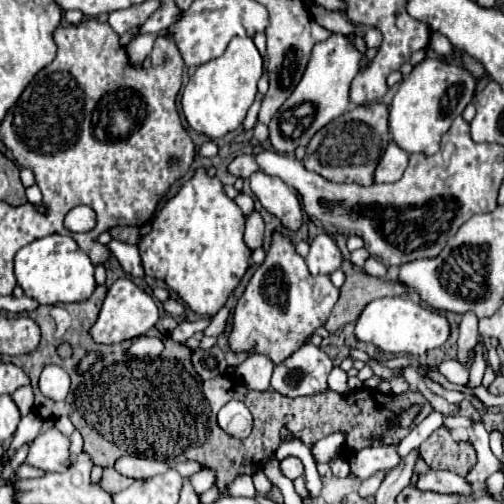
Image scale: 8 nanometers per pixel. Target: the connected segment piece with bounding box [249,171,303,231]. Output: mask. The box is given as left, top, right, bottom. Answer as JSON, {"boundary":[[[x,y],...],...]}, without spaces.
{"boundary":[[[257,171],[251,175],[251,191],[257,195],[261,205],[275,215],[287,231],[299,231],[303,225],[303,211],[297,191],[285,181]]]}

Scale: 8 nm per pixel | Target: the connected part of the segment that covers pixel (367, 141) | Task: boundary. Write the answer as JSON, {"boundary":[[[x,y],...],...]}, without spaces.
{"boundary":[[[371,103],[355,105],[329,125],[319,129],[307,145],[303,165],[307,171],[319,173],[321,177],[335,183],[361,183],[373,185],[373,171],[383,155],[383,141],[389,135],[389,105]]]}

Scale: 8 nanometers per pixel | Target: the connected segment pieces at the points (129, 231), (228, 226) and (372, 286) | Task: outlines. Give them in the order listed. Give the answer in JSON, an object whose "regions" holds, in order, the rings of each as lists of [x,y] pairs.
{"regions":[[[[113,227],[109,229],[111,237],[125,243],[137,243],[139,241],[139,227]]],[[[197,169],[195,177],[157,211],[153,231],[139,243],[145,275],[165,281],[195,315],[213,317],[249,269],[251,249],[243,241],[245,219],[237,203],[223,193],[221,181]]],[[[343,261],[343,271],[347,275],[339,303],[333,309],[331,319],[327,321],[327,329],[339,329],[343,323],[349,323],[359,317],[365,303],[371,303],[377,297],[391,297],[391,295],[407,295],[407,287],[403,283],[391,283],[389,279],[375,279],[371,275],[363,275],[353,269],[351,261]]]]}

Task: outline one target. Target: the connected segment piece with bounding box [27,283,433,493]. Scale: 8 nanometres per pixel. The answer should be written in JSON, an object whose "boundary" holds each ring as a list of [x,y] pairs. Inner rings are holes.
{"boundary":[[[97,285],[97,289],[93,291],[93,295],[85,301],[79,301],[79,303],[71,303],[71,305],[65,305],[67,311],[71,311],[71,317],[73,317],[73,325],[71,329],[67,331],[67,343],[71,343],[73,347],[73,355],[69,359],[61,359],[57,353],[55,353],[55,345],[59,345],[59,341],[55,343],[55,339],[51,339],[51,359],[49,359],[49,353],[43,353],[47,349],[37,349],[33,353],[27,355],[27,373],[31,377],[31,385],[35,389],[35,413],[43,419],[57,419],[61,415],[71,415],[73,421],[81,421],[83,425],[75,425],[81,433],[83,433],[83,439],[85,439],[85,451],[93,457],[93,463],[95,465],[101,465],[101,467],[107,467],[107,465],[113,465],[117,459],[121,457],[127,457],[127,455],[139,455],[139,457],[145,457],[145,459],[157,459],[157,461],[167,461],[167,463],[185,463],[185,461],[197,461],[201,465],[201,469],[209,469],[215,473],[215,487],[219,489],[219,493],[225,493],[225,487],[229,483],[233,483],[233,479],[237,479],[237,475],[253,475],[257,473],[259,469],[265,467],[265,463],[275,455],[275,451],[279,449],[281,445],[281,429],[287,425],[287,431],[289,431],[289,437],[291,439],[299,439],[303,441],[305,445],[311,445],[315,441],[319,441],[321,437],[327,437],[327,435],[333,435],[333,433],[345,433],[345,443],[343,443],[343,457],[349,457],[357,451],[361,451],[363,447],[371,445],[373,443],[373,435],[375,433],[381,433],[381,425],[385,419],[389,419],[391,415],[395,415],[397,411],[413,405],[413,403],[419,403],[423,405],[423,411],[419,413],[417,421],[423,421],[431,411],[433,407],[429,407],[429,401],[421,395],[421,393],[415,393],[415,391],[407,391],[403,395],[385,395],[381,391],[373,391],[373,389],[359,389],[353,393],[345,393],[345,395],[339,395],[335,391],[327,391],[327,393],[321,393],[321,395],[315,395],[315,397],[285,397],[281,393],[259,393],[259,391],[253,391],[253,389],[247,389],[247,385],[241,385],[237,381],[233,381],[231,377],[215,377],[215,379],[209,379],[205,381],[205,391],[203,391],[203,381],[199,379],[199,375],[195,373],[193,365],[191,365],[191,349],[189,349],[189,355],[187,355],[187,349],[179,343],[173,343],[173,339],[169,335],[163,335],[159,333],[155,327],[149,331],[149,335],[157,335],[159,339],[165,339],[165,351],[157,357],[157,359],[139,359],[139,357],[131,357],[127,353],[129,345],[95,345],[89,337],[89,327],[95,323],[97,315],[99,315],[99,309],[101,309],[101,303],[107,295],[107,285]],[[87,353],[99,353],[101,359],[97,363],[91,365],[89,371],[79,371],[77,365],[81,361],[81,355],[87,355]],[[47,363],[57,363],[61,367],[67,367],[67,373],[71,375],[71,403],[69,401],[63,401],[63,403],[57,403],[57,401],[51,401],[49,397],[45,397],[41,391],[39,391],[39,375],[43,371],[43,367]],[[233,399],[243,399],[243,403],[249,407],[251,415],[253,415],[253,431],[247,439],[233,439],[231,435],[225,435],[225,431],[221,431],[221,427],[217,425],[217,411],[233,401]]]}

